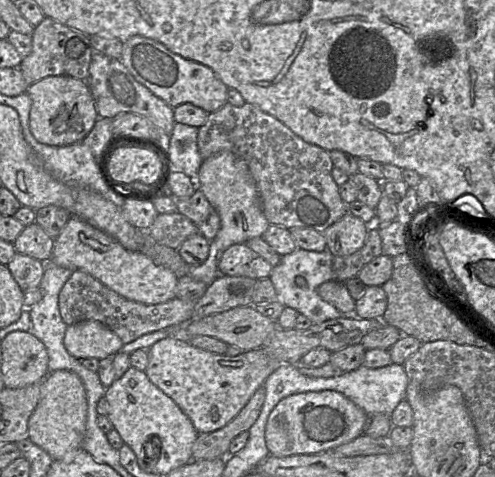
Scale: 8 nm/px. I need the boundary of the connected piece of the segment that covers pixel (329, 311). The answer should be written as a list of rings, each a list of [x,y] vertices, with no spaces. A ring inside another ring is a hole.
[[[297,248],[290,254],[282,255],[279,264],[273,267],[269,276],[272,281],[278,301],[284,307],[295,309],[299,314],[306,316],[312,324],[321,324],[327,320],[351,316],[353,314],[343,314],[333,305],[324,301],[317,293],[317,288],[328,281],[334,280],[332,269],[333,254],[329,250],[322,252],[310,251]],[[303,277],[306,280],[304,287],[296,285],[296,278]]]

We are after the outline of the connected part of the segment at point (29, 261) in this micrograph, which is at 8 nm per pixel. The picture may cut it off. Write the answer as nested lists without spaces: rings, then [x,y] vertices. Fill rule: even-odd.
[[[16,253],[6,266],[21,291],[25,294],[39,288],[45,265],[46,263]]]

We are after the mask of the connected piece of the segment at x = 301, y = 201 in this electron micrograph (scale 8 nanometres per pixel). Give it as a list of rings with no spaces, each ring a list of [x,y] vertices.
[[[228,102],[219,110],[209,113],[206,122],[198,128],[197,145],[203,160],[219,152],[230,151],[246,161],[260,195],[264,215],[270,224],[287,229],[314,229],[322,233],[348,212],[348,205],[340,196],[339,185],[332,177],[334,165],[329,152],[305,142],[281,121],[256,105],[246,102],[236,107]]]

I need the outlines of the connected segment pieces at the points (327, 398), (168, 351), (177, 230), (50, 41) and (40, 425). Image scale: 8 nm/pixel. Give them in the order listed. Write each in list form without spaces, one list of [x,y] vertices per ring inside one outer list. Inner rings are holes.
[[[323,390],[303,392],[283,398],[271,411],[265,428],[265,442],[270,455],[320,454],[332,451],[364,433],[368,415],[343,394]]]
[[[180,335],[160,340],[147,352],[147,377],[179,406],[199,434],[208,434],[227,425],[281,365],[261,348],[230,357],[194,347]]]
[[[179,212],[158,214],[147,231],[159,244],[176,250],[188,237],[200,233],[194,223]]]
[[[45,17],[32,33],[32,51],[22,59],[20,70],[31,86],[49,76],[68,75],[87,81],[94,52],[90,36],[74,30],[58,21]]]
[[[68,370],[49,373],[41,382],[39,402],[28,421],[28,438],[53,460],[60,460],[81,448],[87,410],[86,390],[78,375]]]

